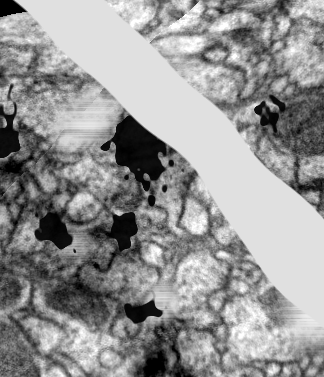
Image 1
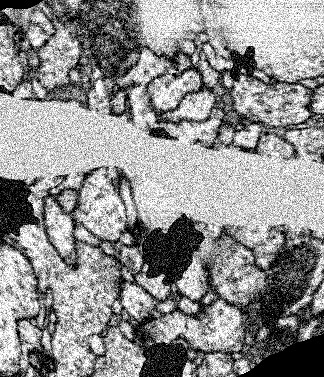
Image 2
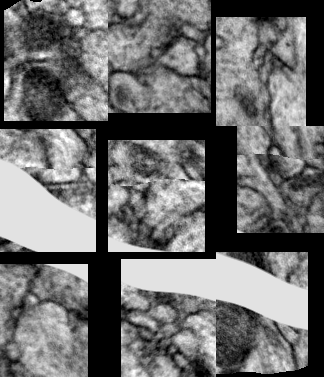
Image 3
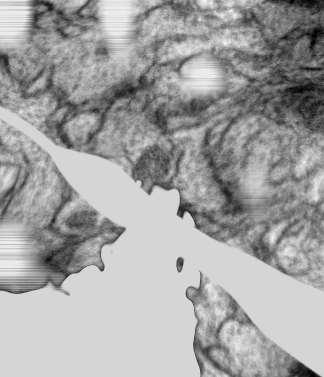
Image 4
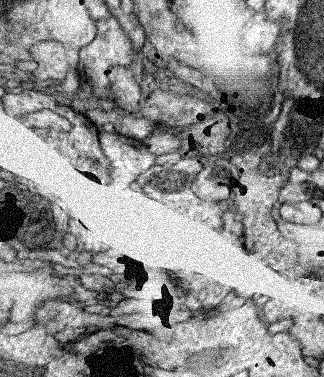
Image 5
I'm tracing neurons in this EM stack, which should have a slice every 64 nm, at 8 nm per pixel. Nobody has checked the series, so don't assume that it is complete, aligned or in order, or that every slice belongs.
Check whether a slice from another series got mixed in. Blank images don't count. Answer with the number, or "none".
none

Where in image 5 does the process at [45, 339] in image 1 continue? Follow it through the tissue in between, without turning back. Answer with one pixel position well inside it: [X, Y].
[259, 38]

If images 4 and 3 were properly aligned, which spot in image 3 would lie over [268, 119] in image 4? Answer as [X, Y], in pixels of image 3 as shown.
[262, 223]

